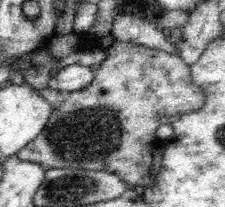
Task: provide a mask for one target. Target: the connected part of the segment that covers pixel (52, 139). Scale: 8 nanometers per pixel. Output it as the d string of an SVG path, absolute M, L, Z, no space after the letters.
M113 40L107 56L94 71L91 83L85 89L68 93L67 99L53 109L45 129L33 138L16 155L20 160L43 164L51 168L77 168L105 171L115 174L130 188L136 185L152 186L156 176L151 176L153 149L156 147L155 132L160 127L161 117L197 111L205 103L205 94L193 82L190 65L178 55L159 49L136 45L130 41Z

